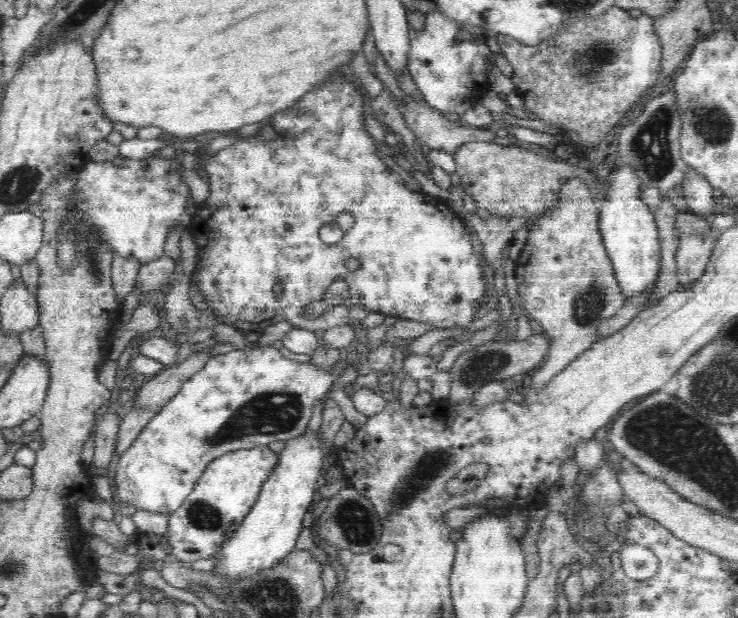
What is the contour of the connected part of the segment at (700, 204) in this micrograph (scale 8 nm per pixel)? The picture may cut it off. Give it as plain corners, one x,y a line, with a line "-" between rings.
689,168
682,185
684,187
683,197
688,204
689,212
704,219
714,214
716,198
713,194
713,187
700,173

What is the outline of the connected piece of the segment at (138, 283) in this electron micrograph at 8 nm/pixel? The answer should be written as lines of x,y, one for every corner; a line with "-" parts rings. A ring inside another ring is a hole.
165,254
142,265
135,280
136,291
141,296
146,292
154,292
156,289
166,289
170,284
174,268
176,268
176,261

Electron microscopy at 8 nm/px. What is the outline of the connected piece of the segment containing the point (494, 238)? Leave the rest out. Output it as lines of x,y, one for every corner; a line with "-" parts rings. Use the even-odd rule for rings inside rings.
462,206
451,208
456,215
463,218
463,226
467,231
475,232
482,243
483,258
493,269
495,274
502,268
500,251
508,246
513,238
513,232
523,227
529,227
534,221
522,217
496,217
491,215
488,219
479,218
476,214
462,213

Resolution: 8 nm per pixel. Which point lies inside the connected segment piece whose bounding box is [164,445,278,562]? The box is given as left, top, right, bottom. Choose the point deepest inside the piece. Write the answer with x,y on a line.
224,494

